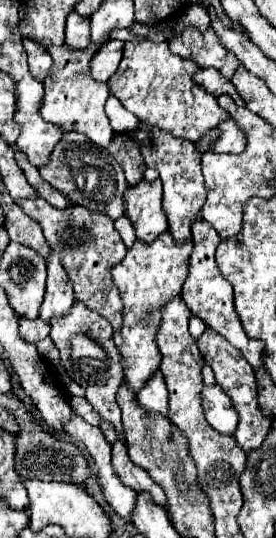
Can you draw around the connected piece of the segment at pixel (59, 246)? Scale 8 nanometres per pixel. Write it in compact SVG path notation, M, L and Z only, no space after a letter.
M41 197L39 199L17 199L17 203L29 217L33 217L43 227L49 247L55 253L59 253L61 263L65 265L69 279L73 283L75 299L83 301L89 309L105 317L111 323L113 331L119 331L121 319L123 319L123 303L109 275L109 267L117 265L125 257L127 247L121 241L117 229L113 227L113 219L109 219L107 215L89 211L85 207L79 207L79 205L57 209Z

